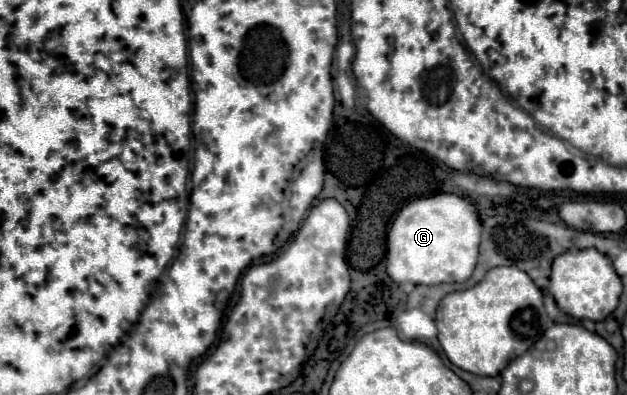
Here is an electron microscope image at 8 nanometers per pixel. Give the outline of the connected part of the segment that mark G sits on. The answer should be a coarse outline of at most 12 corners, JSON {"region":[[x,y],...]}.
{"region":[[454,193],[415,198],[387,234],[396,283],[462,283],[480,215]]}

